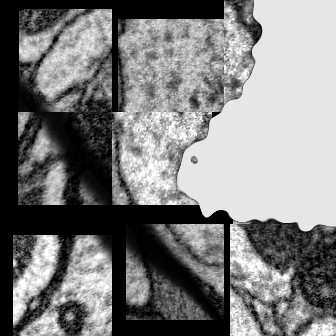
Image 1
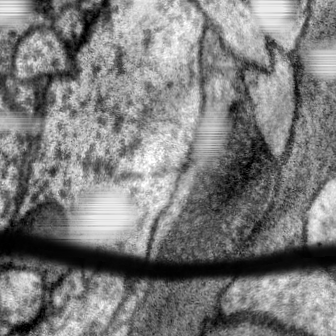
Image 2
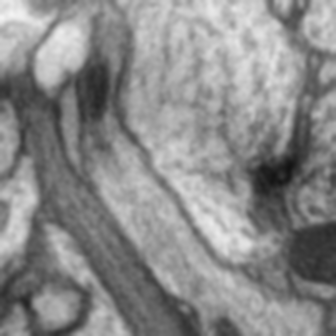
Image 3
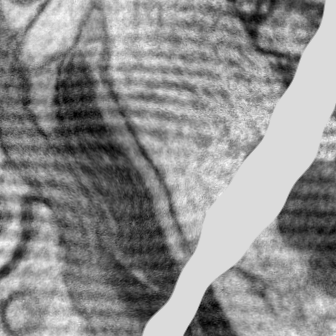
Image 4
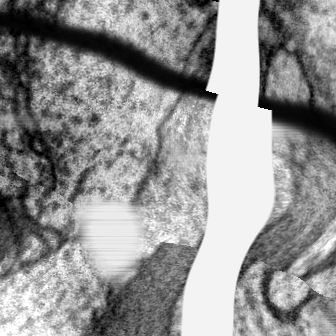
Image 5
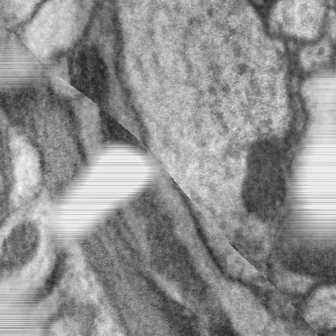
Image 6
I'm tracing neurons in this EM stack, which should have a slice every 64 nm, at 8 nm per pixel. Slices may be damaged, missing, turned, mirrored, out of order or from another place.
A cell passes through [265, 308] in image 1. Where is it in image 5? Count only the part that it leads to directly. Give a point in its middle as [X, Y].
[32, 249]

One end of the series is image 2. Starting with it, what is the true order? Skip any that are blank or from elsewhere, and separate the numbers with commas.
2, 1, 4, 6, 3, 5

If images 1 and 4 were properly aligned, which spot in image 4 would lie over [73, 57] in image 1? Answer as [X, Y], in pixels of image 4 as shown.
[58, 24]

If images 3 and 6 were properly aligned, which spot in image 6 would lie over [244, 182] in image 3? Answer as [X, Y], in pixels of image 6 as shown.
[241, 162]

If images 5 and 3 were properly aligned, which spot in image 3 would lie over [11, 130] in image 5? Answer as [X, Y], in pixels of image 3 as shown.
[308, 161]

